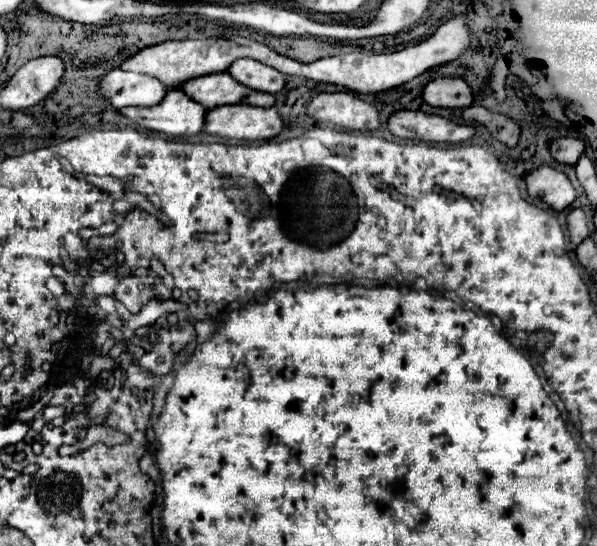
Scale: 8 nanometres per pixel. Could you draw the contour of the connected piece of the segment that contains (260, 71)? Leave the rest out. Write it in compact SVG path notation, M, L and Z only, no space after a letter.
M252 58L236 60L228 68L228 72L232 72L232 78L240 80L240 84L244 84L252 90L258 90L258 92L276 94L286 84L286 76L282 72L278 72L276 68L270 68L258 60L252 60Z

